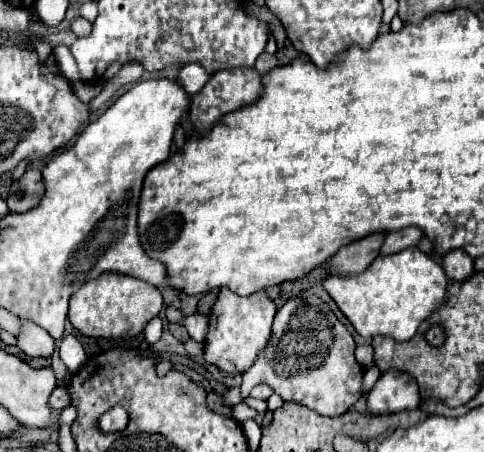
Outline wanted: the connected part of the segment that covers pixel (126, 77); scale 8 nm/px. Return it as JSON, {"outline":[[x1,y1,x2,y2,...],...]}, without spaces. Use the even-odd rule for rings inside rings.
{"outline":[[129,61,129,63,125,63,123,67,121,67,121,71,105,85,105,89,89,103,89,109,91,112,97,111,121,85,127,85,127,83,135,83,135,81,139,81,139,77,141,77,141,73,143,73,143,63,141,61]]}

